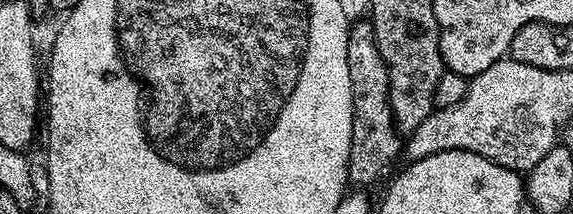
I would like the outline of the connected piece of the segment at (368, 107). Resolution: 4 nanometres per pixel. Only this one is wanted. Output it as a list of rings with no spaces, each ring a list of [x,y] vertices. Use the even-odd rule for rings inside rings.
[[[358,18],[350,25],[348,38],[348,74],[352,78],[354,125],[350,143],[349,183],[366,186],[400,154],[400,140],[394,126],[394,111],[390,105],[390,79],[384,58],[374,41],[374,28],[369,19]],[[358,20],[358,21],[357,21]],[[395,136],[395,137],[394,137]]]

